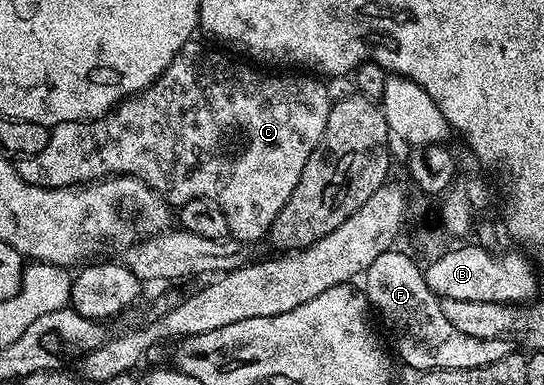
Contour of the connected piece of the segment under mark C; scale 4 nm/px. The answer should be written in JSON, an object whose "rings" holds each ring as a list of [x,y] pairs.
{"rings":[[[192,40],[182,46],[152,86],[123,99],[102,118],[50,127],[49,144],[37,156],[18,159],[17,169],[34,186],[72,188],[112,176],[136,174],[168,204],[198,198],[215,203],[225,212],[230,237],[254,244],[268,233],[274,218],[293,194],[329,117],[333,101],[326,94],[326,85],[318,77],[303,77],[307,78],[262,74]]]}

